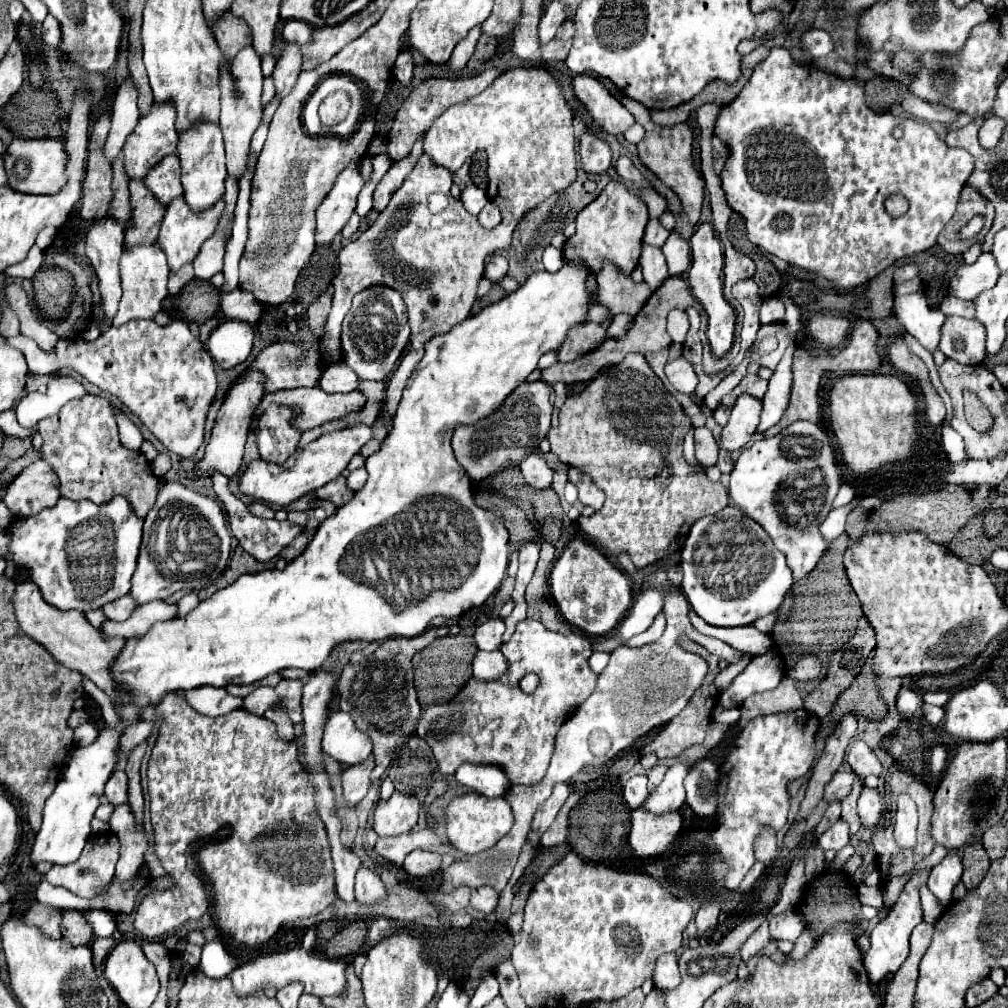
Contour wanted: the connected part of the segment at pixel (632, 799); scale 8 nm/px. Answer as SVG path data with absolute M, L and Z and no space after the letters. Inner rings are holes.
M633 776L623 788L623 796L625 796L625 802L629 804L629 808L639 808L641 802L645 802L647 794L649 794L647 776Z

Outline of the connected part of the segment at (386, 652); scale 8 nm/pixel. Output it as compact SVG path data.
M447 626L429 628L425 634L417 638L389 638L379 644L379 648L365 656L361 662L349 662L341 670L339 678L339 710L349 710L357 730L365 732L373 742L373 754L375 754L375 770L373 780L381 778L387 770L387 766L393 760L393 754L399 746L403 746L413 734L415 726L421 714L421 706L417 702L417 692L413 686L413 668L411 658L429 646L433 640L443 638L449 634Z

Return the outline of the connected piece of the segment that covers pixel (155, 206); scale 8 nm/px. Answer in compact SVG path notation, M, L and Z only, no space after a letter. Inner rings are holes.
M133 180L129 184L131 204L133 204L133 226L125 230L125 246L147 246L157 240L167 206L161 204L143 184L143 180Z

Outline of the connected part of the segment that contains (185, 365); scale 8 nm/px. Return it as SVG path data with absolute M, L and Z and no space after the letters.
M129 320L123 326L111 326L97 340L85 342L83 338L59 338L53 350L41 350L35 340L27 336L9 338L7 342L25 352L31 374L55 374L59 370L73 370L83 376L87 382L97 386L101 392L111 394L121 402L131 414L135 414L155 438L159 438L169 452L175 452L183 458L193 458L205 438L205 420L217 392L215 364L203 344L191 334L187 322L171 320L165 326L155 324L153 320Z

